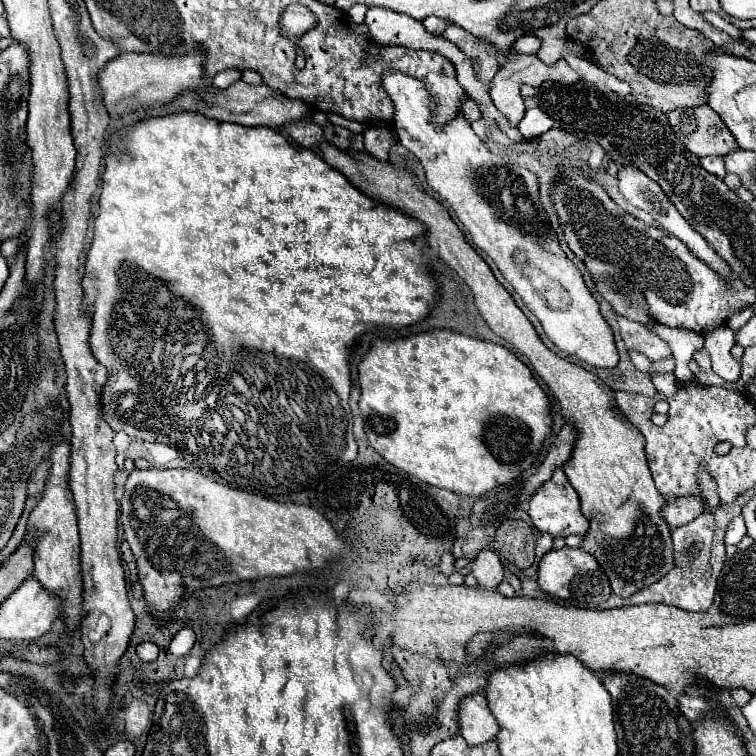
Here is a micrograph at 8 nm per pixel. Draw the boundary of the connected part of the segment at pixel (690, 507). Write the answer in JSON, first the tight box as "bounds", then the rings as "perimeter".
{"bounds":[661,497,705,529],"perimeter":[[[677,497],[673,501],[667,501],[667,505],[661,509],[661,519],[669,529],[677,529],[701,515],[703,509],[705,505],[697,497]]]}

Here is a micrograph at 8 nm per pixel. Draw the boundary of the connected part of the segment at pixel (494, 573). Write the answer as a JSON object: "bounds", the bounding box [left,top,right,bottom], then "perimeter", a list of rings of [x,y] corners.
{"bounds":[471,549,503,589],"perimeter":[[[485,549],[471,563],[471,573],[475,575],[481,589],[497,589],[503,581],[503,563],[499,561],[497,553]]]}

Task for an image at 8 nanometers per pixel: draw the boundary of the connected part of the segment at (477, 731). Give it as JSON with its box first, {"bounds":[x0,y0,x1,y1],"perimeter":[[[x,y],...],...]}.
{"bounds":[459,695,499,745],"perimeter":[[[471,695],[461,701],[459,707],[459,733],[471,745],[483,745],[487,741],[495,741],[499,731],[499,723],[489,711],[485,695]]]}

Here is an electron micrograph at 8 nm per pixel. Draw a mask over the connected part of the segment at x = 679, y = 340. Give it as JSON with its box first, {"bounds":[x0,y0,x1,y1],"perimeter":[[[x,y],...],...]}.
{"bounds":[647,321,703,381],"perimeter":[[[651,321],[647,323],[649,331],[653,331],[653,335],[659,335],[661,339],[665,339],[673,351],[673,357],[677,361],[677,367],[675,367],[675,377],[677,381],[689,381],[693,379],[693,373],[689,371],[687,363],[691,361],[693,353],[697,349],[703,347],[703,337],[695,331],[689,331],[689,329],[673,329],[673,327],[665,327],[657,321]]]}

